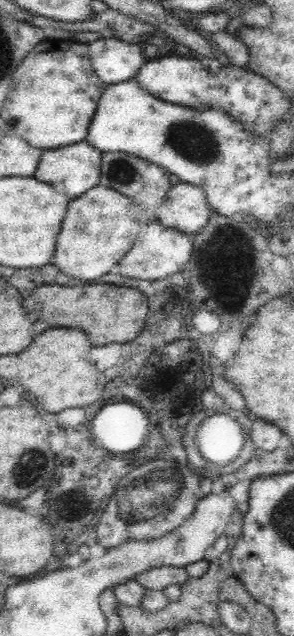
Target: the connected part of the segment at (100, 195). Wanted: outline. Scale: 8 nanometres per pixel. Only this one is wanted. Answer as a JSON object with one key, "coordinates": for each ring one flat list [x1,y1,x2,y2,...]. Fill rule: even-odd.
{"coordinates":[[101,184,80,194,79,198,71,199,68,206,51,262,63,274,81,281,99,278,107,274,133,246,139,232,138,208,124,194]]}

